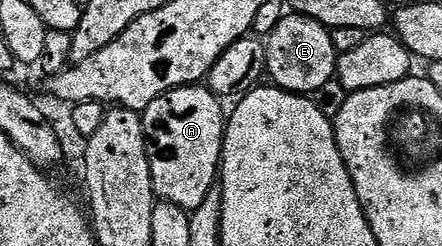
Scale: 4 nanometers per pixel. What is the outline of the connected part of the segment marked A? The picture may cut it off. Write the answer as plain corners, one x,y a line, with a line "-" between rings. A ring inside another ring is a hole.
207,86
176,87
158,97
142,113
152,189
163,202
178,205
189,213
198,209
206,193
218,183
226,126
226,111
220,108
220,103

